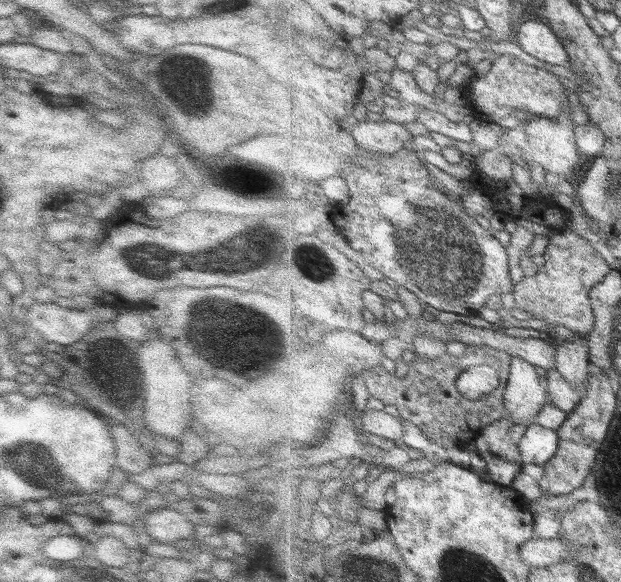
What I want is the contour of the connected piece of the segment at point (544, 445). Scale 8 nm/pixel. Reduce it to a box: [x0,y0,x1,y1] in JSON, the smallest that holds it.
[520,424,560,465]

